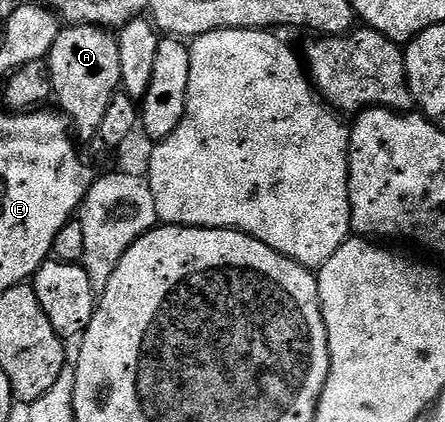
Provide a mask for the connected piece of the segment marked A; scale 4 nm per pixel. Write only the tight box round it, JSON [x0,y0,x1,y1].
[46,25,122,143]

